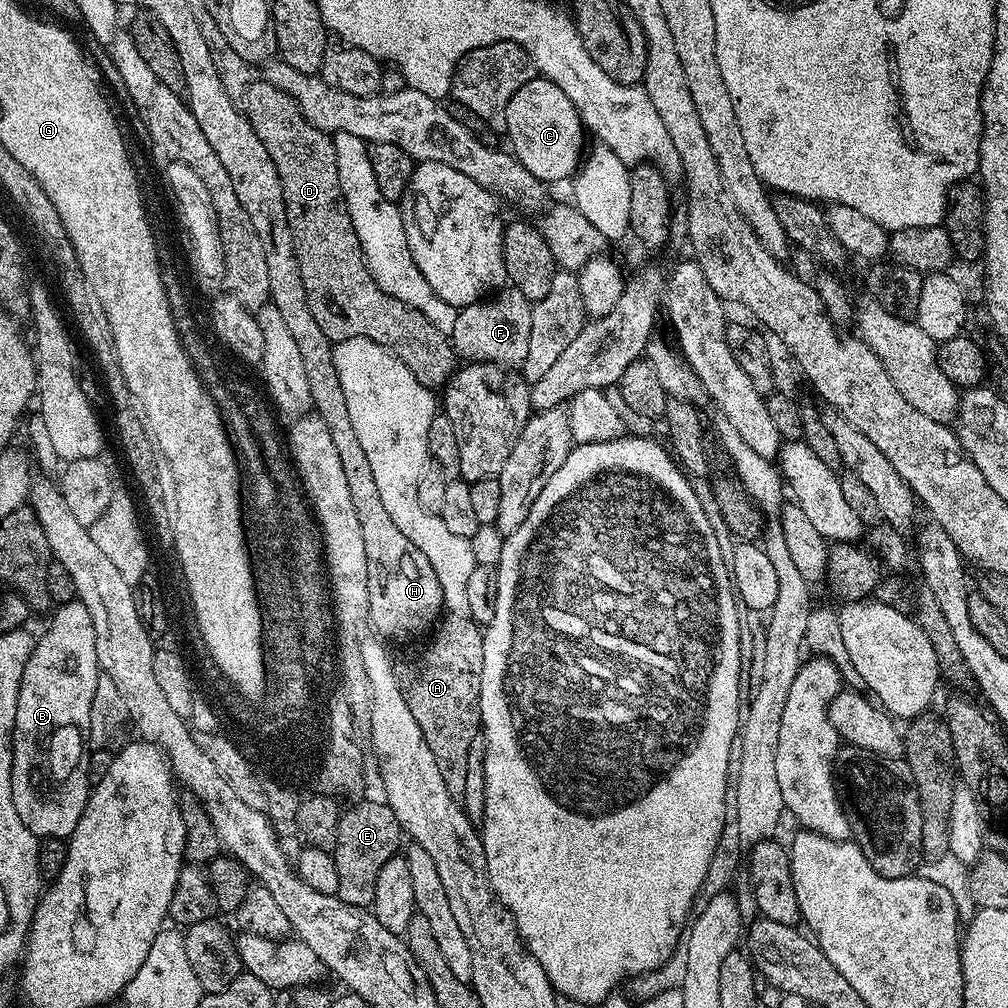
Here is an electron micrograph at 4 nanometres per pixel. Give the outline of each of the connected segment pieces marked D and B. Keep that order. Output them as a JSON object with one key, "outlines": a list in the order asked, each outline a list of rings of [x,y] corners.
{"outlines":[[[[263,78],[253,79],[244,95],[242,111],[247,116],[250,126],[254,126],[254,134],[262,138],[274,162],[274,170],[278,170],[278,178],[282,182],[286,218],[302,274],[302,286],[306,286],[310,314],[314,314],[314,322],[322,326],[322,334],[326,334],[326,338],[333,342],[350,338],[370,338],[378,342],[387,352],[398,356],[408,367],[410,374],[414,374],[414,378],[422,382],[422,386],[433,390],[443,389],[458,367],[458,353],[452,347],[451,339],[442,330],[437,330],[430,323],[430,318],[406,306],[406,302],[390,298],[390,294],[386,294],[386,290],[382,290],[374,282],[364,261],[358,234],[354,234],[354,222],[350,222],[348,207],[344,205],[342,186],[338,182],[338,166],[334,158],[332,136],[315,128],[302,114],[300,103],[290,98],[290,94],[278,90],[278,86],[270,86],[270,82]]],[[[71,600],[59,605],[55,609],[52,621],[48,629],[32,645],[32,653],[26,662],[26,670],[22,670],[22,682],[18,690],[18,710],[14,714],[14,730],[12,731],[12,797],[14,798],[14,810],[18,810],[18,818],[38,838],[49,840],[64,840],[72,835],[74,826],[78,826],[78,818],[82,818],[84,807],[88,801],[90,791],[90,777],[86,767],[86,733],[90,726],[90,702],[94,698],[94,690],[98,687],[100,677],[100,663],[98,662],[98,650],[94,646],[94,622],[90,622],[90,610],[80,600]]]]}

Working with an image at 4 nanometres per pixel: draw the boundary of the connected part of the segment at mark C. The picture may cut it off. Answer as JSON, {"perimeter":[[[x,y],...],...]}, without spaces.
{"perimeter":[[[543,78],[526,82],[510,98],[505,110],[506,138],[512,143],[510,151],[522,162],[522,166],[526,166],[526,170],[530,170],[530,174],[534,174],[534,178],[553,182],[552,180],[566,178],[568,180],[576,175],[582,164],[582,153],[585,151],[586,129],[574,102],[570,102],[570,98],[555,82]]]}

